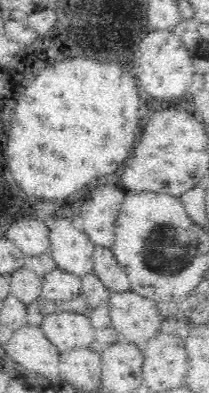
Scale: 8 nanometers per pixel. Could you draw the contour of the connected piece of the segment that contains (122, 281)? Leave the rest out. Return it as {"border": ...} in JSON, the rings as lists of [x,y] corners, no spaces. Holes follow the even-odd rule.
{"border":[[[98,247],[95,255],[93,272],[104,284],[110,293],[118,294],[127,292],[130,282],[124,269],[119,265],[110,248]],[[98,253],[98,255],[96,255]]]}

